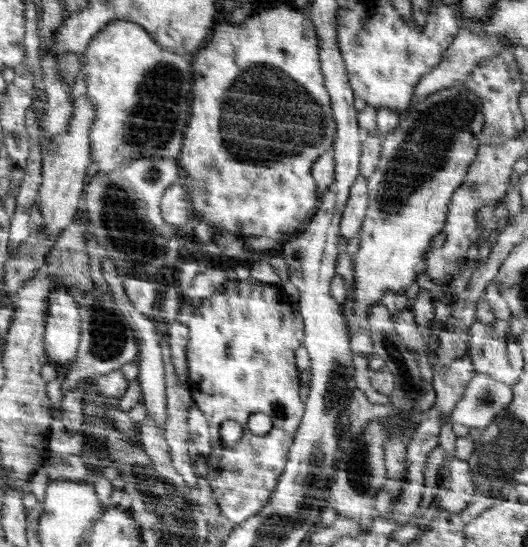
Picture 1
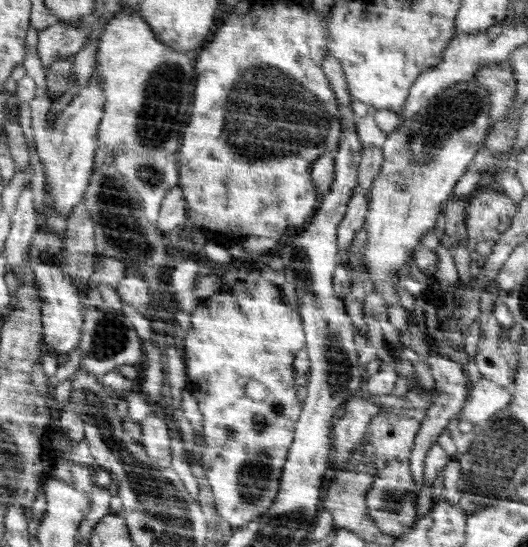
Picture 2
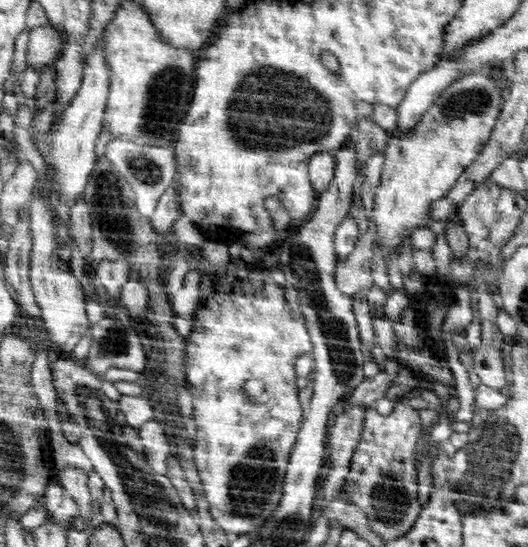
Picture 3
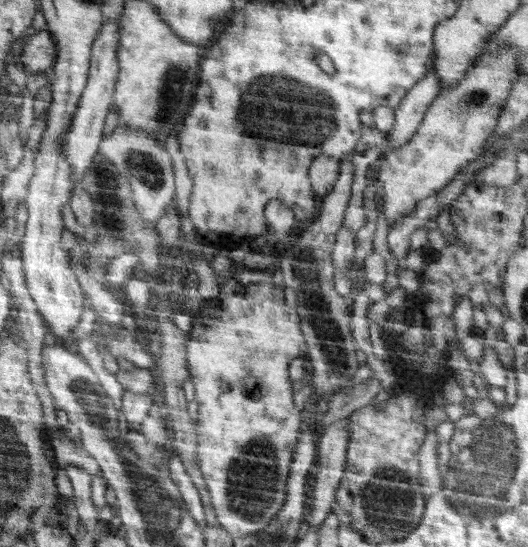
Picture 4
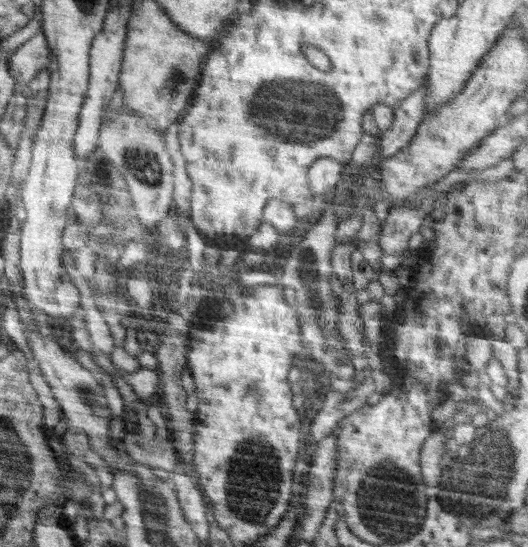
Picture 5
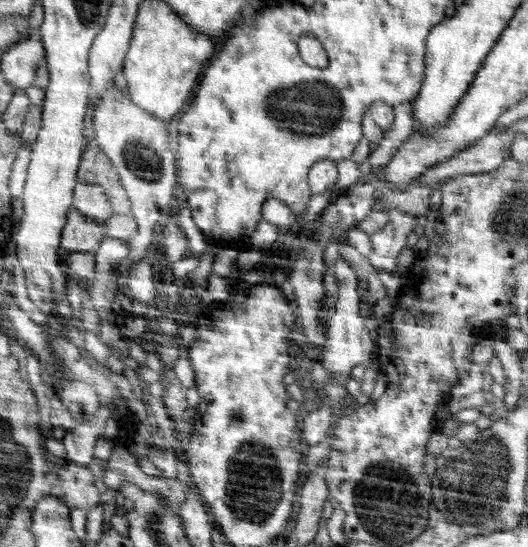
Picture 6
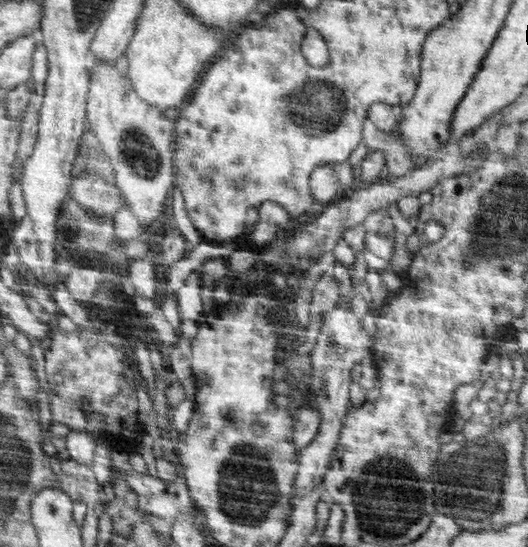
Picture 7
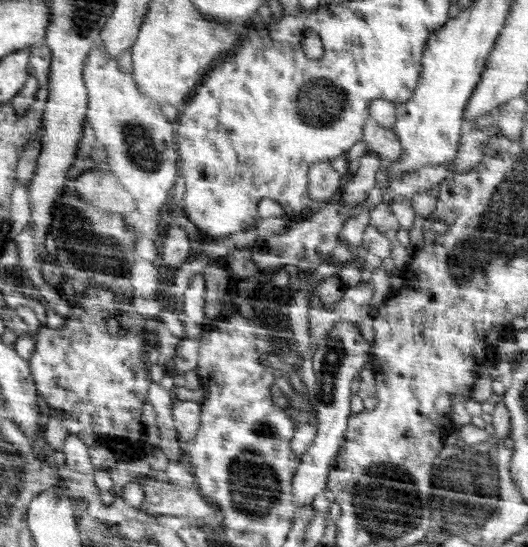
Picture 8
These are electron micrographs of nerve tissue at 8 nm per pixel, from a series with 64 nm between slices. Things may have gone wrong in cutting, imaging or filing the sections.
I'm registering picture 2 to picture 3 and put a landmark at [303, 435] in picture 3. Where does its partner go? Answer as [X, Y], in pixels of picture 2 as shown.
[300, 434]

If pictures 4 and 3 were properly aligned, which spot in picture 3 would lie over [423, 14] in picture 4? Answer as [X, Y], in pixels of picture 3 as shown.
[424, 12]

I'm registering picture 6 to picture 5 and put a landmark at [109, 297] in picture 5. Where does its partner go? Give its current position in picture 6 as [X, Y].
[109, 297]

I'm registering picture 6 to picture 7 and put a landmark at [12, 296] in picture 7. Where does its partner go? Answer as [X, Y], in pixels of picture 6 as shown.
[4, 297]

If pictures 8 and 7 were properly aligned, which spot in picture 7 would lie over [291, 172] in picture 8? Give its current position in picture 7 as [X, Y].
[292, 175]

